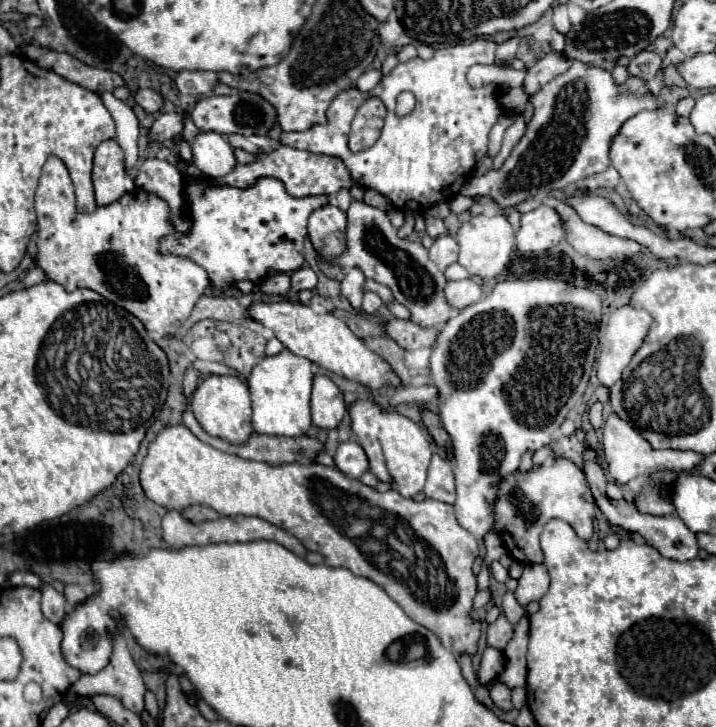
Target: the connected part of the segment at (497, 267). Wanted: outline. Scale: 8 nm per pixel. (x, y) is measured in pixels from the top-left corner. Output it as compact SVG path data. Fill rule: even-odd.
M478 214L460 226L460 230L456 232L456 242L460 246L458 262L468 270L470 276L478 276L484 280L496 278L510 264L510 256L514 252L514 230L510 222L500 214L496 216Z

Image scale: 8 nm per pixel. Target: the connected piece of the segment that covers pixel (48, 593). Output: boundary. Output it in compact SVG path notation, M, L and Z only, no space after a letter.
M44 584L40 588L42 592L42 614L50 620L50 622L60 622L62 616L68 612L66 608L66 600L60 592L56 592L50 584Z

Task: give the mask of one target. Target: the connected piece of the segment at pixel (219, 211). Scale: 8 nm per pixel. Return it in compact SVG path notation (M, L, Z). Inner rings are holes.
M262 178L246 190L218 188L206 180L198 180L184 186L184 198L186 212L192 218L192 230L190 234L166 236L162 240L162 252L178 252L178 256L190 256L196 264L202 264L214 286L206 294L228 288L236 280L256 282L266 278L270 270L298 270L304 264L302 248L308 216L328 204L326 196L294 198L274 178Z

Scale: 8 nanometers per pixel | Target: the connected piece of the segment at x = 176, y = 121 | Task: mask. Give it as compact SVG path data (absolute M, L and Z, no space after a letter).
M166 112L162 114L150 130L150 140L154 142L162 142L168 138L176 138L184 128L184 116L178 112Z

